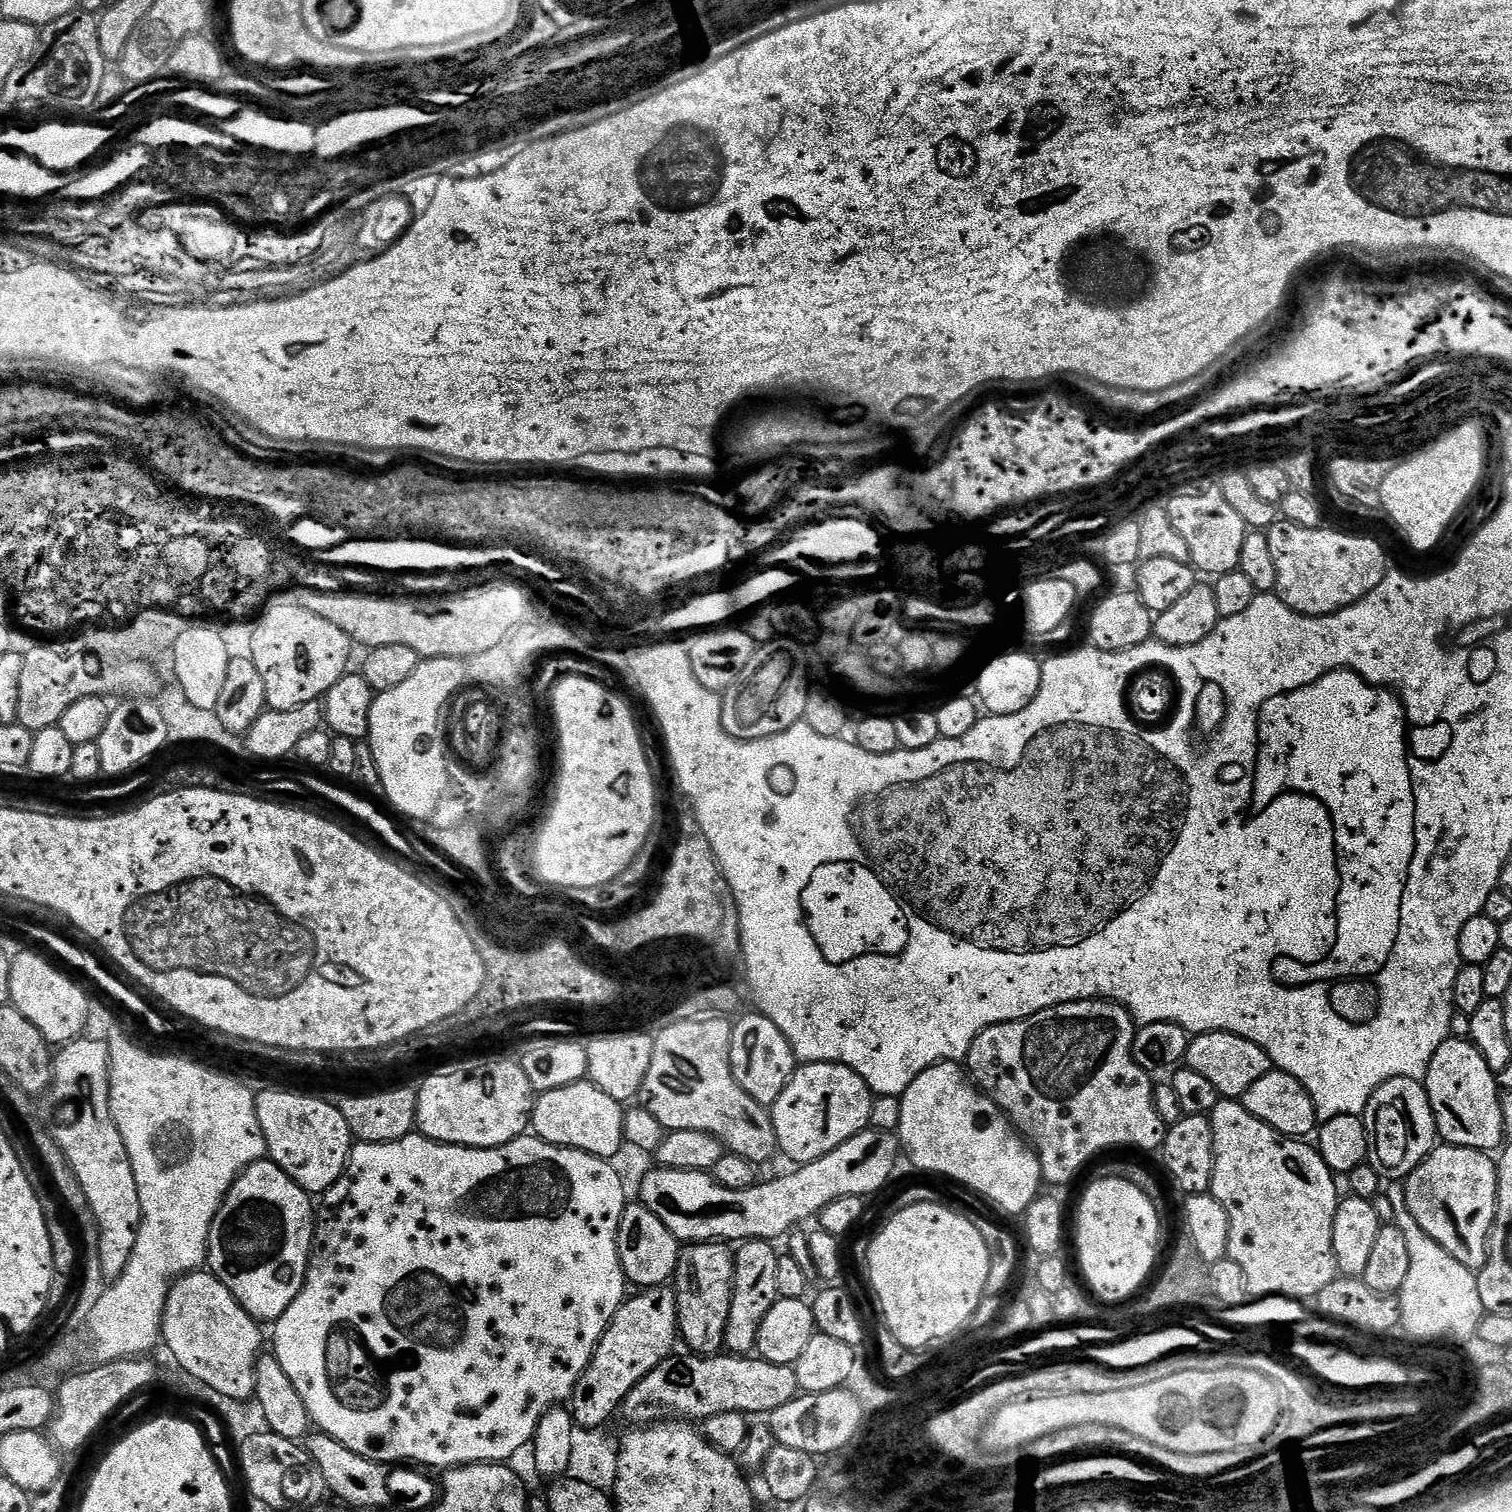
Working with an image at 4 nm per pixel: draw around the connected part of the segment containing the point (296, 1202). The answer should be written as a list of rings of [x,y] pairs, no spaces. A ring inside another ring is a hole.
[[[265,1158],[249,1164],[232,1183],[210,1226],[206,1264],[256,1321],[275,1322],[302,1290],[313,1235],[313,1197]]]

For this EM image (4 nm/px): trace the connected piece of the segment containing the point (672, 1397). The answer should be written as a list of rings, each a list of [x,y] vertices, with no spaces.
[[[752,1354],[683,1355],[669,1356],[654,1370],[650,1370],[650,1374],[642,1378],[642,1382],[632,1387],[628,1397],[622,1401],[622,1416],[624,1412],[626,1419],[636,1420],[632,1422],[640,1426],[659,1422],[665,1418],[683,1418],[688,1422],[703,1422],[714,1414],[723,1412],[742,1412],[749,1418],[756,1418],[759,1412],[769,1414],[778,1407],[786,1405],[800,1392],[795,1367],[790,1364],[775,1364],[769,1360],[761,1360]]]

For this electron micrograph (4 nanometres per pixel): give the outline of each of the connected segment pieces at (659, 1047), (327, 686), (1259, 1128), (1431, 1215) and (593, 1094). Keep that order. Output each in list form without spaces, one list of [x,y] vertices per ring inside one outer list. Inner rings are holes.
[[[699,1018],[680,1021],[660,1028],[655,1033],[652,1045],[654,1054],[650,1058],[650,1070],[644,1079],[643,1103],[662,1122],[668,1132],[698,1130],[718,1138],[727,1151],[746,1158],[751,1164],[763,1166],[772,1155],[777,1155],[776,1131],[772,1117],[765,1105],[754,1102],[732,1073],[730,1050],[732,1049],[732,1024],[724,1018]]]
[[[291,602],[276,603],[269,603],[255,621],[257,624],[252,632],[250,659],[254,666],[258,666],[258,674],[262,674],[267,707],[274,711],[290,711],[327,695],[334,684],[349,671],[348,659],[352,656],[354,645],[350,637],[342,634],[338,626],[334,626],[334,622],[326,622],[326,618],[318,618],[318,614],[310,614],[310,610],[302,610],[302,606],[294,606]]]
[[[1221,1098],[1210,1114],[1214,1130],[1214,1174],[1210,1194],[1222,1202],[1230,1218],[1227,1259],[1238,1262],[1248,1279],[1253,1297],[1290,1296],[1315,1298],[1322,1286],[1338,1275],[1332,1235],[1338,1203],[1337,1177],[1328,1169],[1319,1151],[1300,1138],[1284,1136],[1266,1122],[1254,1118],[1240,1100]]]
[[[1441,1143],[1402,1184],[1418,1226],[1462,1266],[1473,1270],[1484,1268],[1488,1261],[1488,1237],[1496,1221],[1497,1167],[1497,1161],[1487,1152]]]
[[[585,1078],[558,1090],[539,1093],[532,1105],[531,1131],[548,1144],[577,1148],[591,1156],[613,1158],[625,1147],[624,1113],[621,1101],[610,1098],[591,1080]]]

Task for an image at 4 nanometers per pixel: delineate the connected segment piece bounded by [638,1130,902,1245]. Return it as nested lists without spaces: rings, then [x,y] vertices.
[[[865,1130],[830,1154],[792,1170],[796,1172],[789,1176],[780,1176],[769,1184],[758,1182],[750,1190],[726,1190],[708,1172],[656,1166],[641,1178],[638,1200],[658,1214],[670,1234],[685,1245],[732,1240],[776,1242],[803,1220],[819,1217],[820,1211],[838,1198],[871,1198],[891,1178],[900,1156],[902,1160],[902,1145],[893,1133]]]

